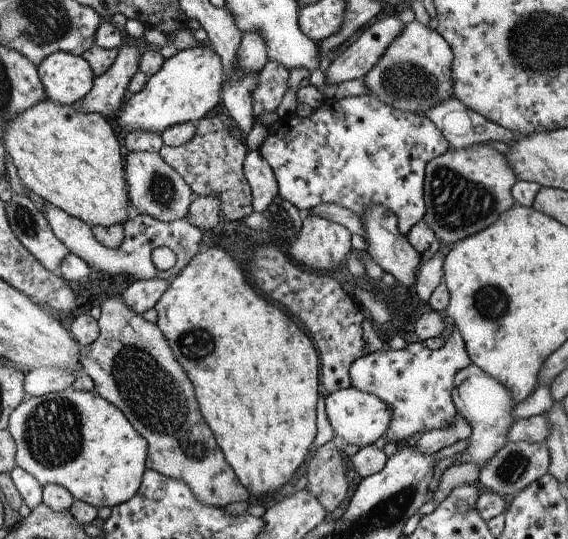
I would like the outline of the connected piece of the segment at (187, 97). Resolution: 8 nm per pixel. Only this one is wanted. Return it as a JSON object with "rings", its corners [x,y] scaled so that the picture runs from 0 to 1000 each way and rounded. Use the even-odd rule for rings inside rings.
{"rings":[[[368,83],[336,85],[326,93],[312,93],[306,102],[287,111],[283,126],[257,147],[245,171],[234,173],[227,186],[213,193],[213,200],[204,212],[206,230],[213,241],[225,247],[231,241],[283,245],[305,230],[347,226],[386,189],[393,139],[387,108]]]}

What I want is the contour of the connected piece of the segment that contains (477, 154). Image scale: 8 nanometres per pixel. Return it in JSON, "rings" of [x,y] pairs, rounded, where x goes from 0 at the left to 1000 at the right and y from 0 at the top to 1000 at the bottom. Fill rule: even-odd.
{"rings":[[[833,267],[829,271],[819,271],[819,275],[805,275],[805,278],[801,278],[801,275],[787,275],[780,286],[755,297],[755,301],[748,304],[746,327],[745,371],[748,377],[748,393],[745,395],[745,412],[748,412],[748,419],[754,419],[759,425],[759,430],[766,434],[769,445],[776,445],[776,458],[782,464],[785,464],[798,451],[815,445],[815,442],[822,442],[833,434],[840,434],[845,427],[857,423],[857,419],[868,416],[868,412],[879,404],[880,397],[886,397],[889,390],[900,386],[907,377],[900,364],[900,347],[907,341],[910,330],[903,323],[903,315],[896,312],[896,304],[893,304],[889,289],[875,282],[859,267]]]}

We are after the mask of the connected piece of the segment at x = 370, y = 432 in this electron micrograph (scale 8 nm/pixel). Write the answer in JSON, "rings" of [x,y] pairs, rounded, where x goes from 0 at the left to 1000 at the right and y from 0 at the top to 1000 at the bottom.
{"rings":[[[618,718],[592,724],[572,735],[570,761],[586,809],[602,813],[629,831],[657,826],[657,820],[681,798],[685,779],[688,779],[688,759],[678,753],[678,746],[671,746],[655,731],[632,727],[632,724]]]}

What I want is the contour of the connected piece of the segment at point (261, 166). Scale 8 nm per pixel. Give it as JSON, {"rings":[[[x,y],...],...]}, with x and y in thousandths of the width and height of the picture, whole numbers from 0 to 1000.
{"rings":[[[454,278],[435,280],[426,301],[426,317],[444,360],[445,393],[460,395],[463,390],[474,390],[479,378],[489,380],[488,340],[481,317]]]}

